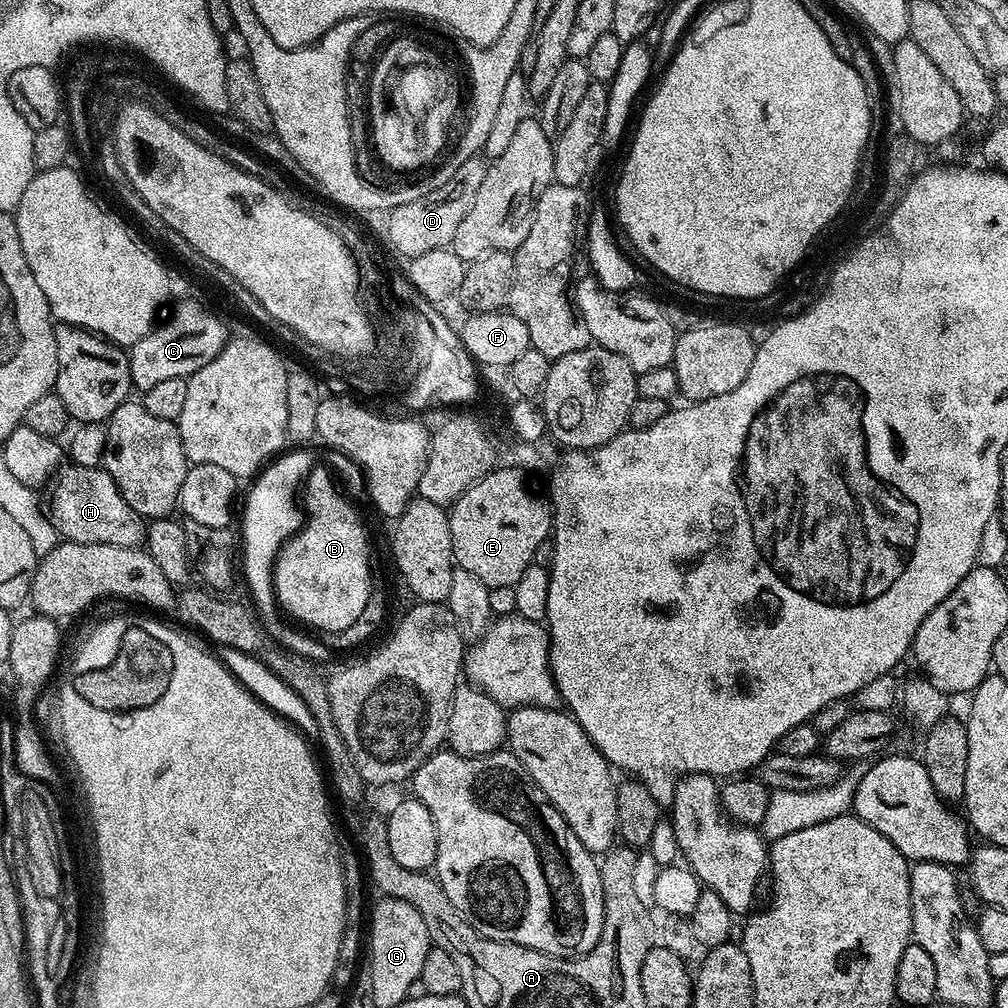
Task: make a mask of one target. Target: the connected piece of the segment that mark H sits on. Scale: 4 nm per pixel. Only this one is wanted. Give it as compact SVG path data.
M65 463L55 473L51 488L50 519L64 540L135 548L145 539L145 521L128 505L126 498L122 498L114 478L110 478L103 467L91 468Z

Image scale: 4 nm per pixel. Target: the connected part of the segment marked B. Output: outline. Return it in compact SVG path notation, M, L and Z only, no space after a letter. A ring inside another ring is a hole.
M320 466L309 472L306 487L302 492L302 504L306 509L306 519L299 532L280 550L274 565L276 602L296 620L301 620L309 629L317 633L331 634L346 630L366 610L366 602L374 591L372 568L368 565L368 532L356 513L356 508L336 489L332 476Z

